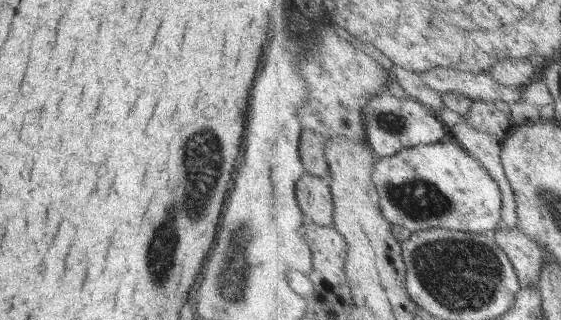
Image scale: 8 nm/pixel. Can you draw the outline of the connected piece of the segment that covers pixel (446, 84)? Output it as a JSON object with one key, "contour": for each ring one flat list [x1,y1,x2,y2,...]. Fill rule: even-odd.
{"contour":[[435,66,435,69,431,69,425,72,415,72,415,75,422,81,422,84,426,88,438,93,440,96,447,93,456,93,469,98,471,101,485,100,494,102,498,99,498,102,502,100,507,104,514,104,521,99,525,99,525,92,523,88,514,88,513,86,500,85,497,80,491,75,491,73,471,73,454,69,451,67]]}

